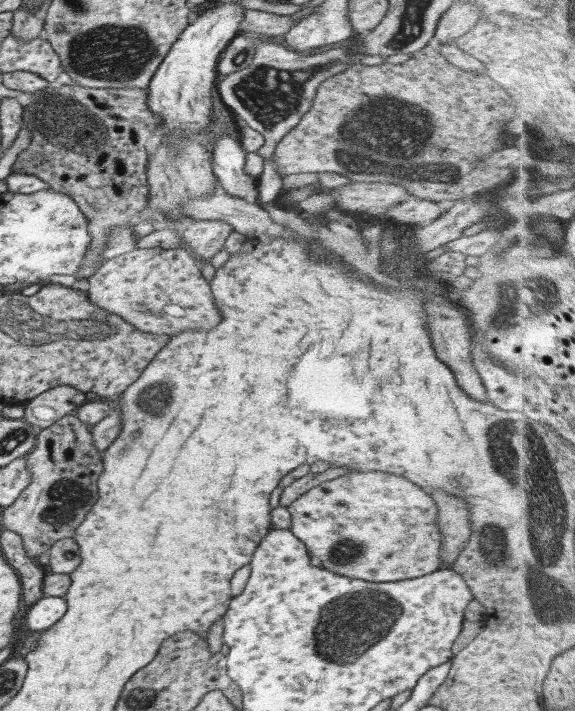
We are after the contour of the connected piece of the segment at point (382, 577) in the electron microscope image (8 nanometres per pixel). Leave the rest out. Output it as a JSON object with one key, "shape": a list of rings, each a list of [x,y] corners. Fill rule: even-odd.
{"shape":[[[356,472],[350,475],[323,481],[321,484],[308,490],[306,494],[300,495],[294,503],[287,507],[291,513],[290,530],[308,548],[308,553],[320,567],[324,567],[334,573],[351,579],[366,580],[375,583],[389,583],[390,581],[406,580],[411,577],[419,577],[430,574],[438,570],[440,555],[443,552],[443,535],[437,523],[437,505],[431,495],[424,494],[414,482],[410,482],[406,477],[386,473],[386,472]]]}

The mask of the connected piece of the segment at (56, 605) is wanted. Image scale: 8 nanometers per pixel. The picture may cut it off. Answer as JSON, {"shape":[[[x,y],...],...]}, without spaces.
{"shape":[[[44,596],[31,606],[26,614],[27,625],[31,631],[46,630],[58,623],[66,612],[64,597]]]}

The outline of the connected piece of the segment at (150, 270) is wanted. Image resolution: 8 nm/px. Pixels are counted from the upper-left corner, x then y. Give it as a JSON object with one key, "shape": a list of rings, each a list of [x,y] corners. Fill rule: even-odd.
{"shape":[[[136,248],[108,259],[100,265],[99,272],[86,282],[85,289],[94,306],[104,308],[110,314],[116,314],[134,328],[142,332],[150,332],[150,334],[174,335],[180,331],[192,330],[192,328],[210,328],[210,326],[216,326],[220,318],[214,306],[212,288],[202,276],[201,266],[190,252],[182,248]]]}

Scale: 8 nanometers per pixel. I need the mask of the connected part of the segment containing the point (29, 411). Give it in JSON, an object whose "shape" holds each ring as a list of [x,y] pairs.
{"shape":[[[66,384],[56,386],[29,401],[24,407],[23,419],[39,431],[75,412],[84,400],[86,395],[81,390]]]}

